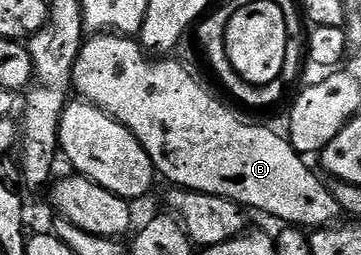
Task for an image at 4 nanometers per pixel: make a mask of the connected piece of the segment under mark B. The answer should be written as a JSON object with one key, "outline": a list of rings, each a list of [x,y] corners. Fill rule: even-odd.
{"outline":[[[94,35],[78,53],[72,89],[81,100],[96,106],[132,131],[144,151],[148,151],[155,170],[183,190],[209,193],[212,197],[227,197],[247,210],[259,209],[278,221],[286,221],[282,223],[287,226],[305,227],[310,231],[333,226],[343,216],[342,208],[334,198],[333,188],[325,185],[306,166],[307,158],[299,155],[283,134],[281,137],[262,125],[245,125],[228,106],[221,105],[180,62],[170,60],[174,59],[155,59],[147,54],[137,40],[126,35]]]}

